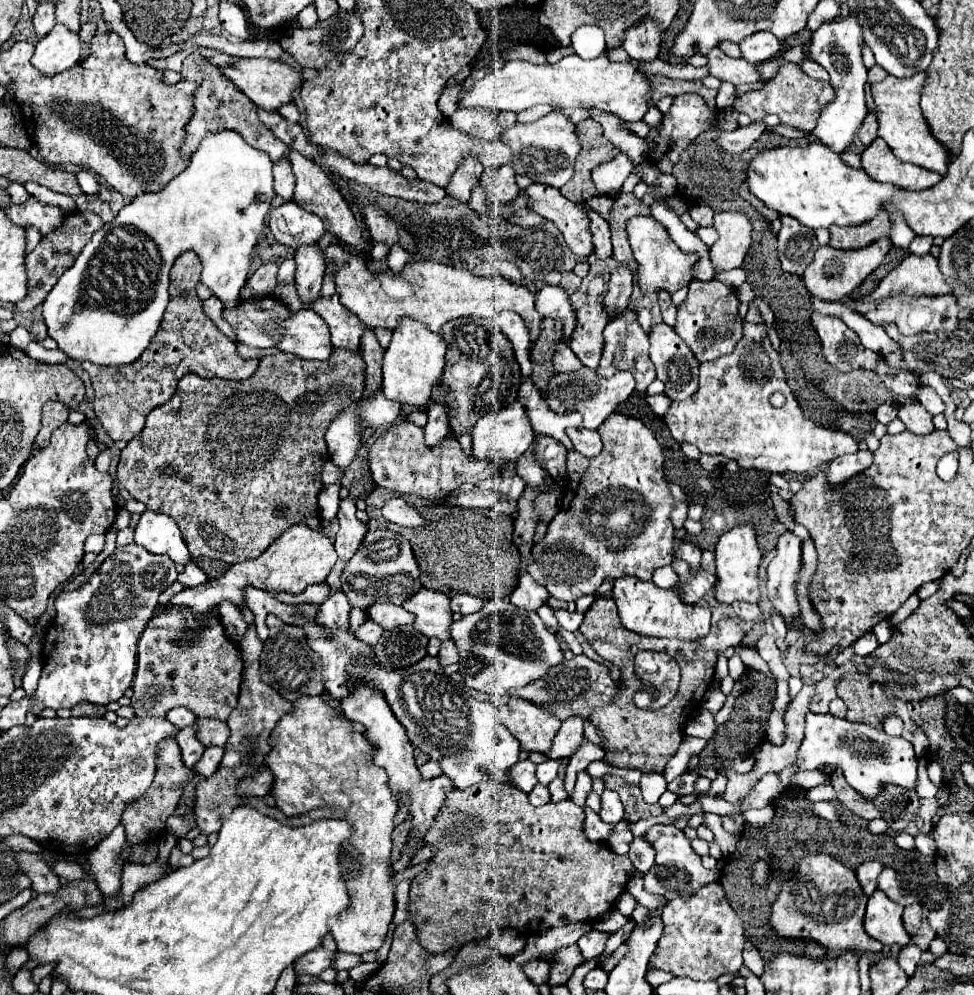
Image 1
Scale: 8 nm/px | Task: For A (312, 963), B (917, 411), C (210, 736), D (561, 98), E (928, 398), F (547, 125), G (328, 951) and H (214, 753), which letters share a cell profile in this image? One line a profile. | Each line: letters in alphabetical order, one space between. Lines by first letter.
A G
B
C
D
E
F
H

